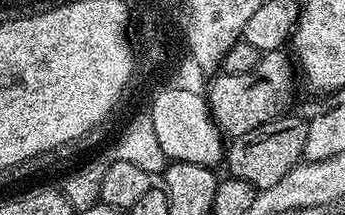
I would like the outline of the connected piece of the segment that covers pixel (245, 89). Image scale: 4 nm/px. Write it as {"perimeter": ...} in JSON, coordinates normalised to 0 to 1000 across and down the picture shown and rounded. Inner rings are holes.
{"perimeter":[[[817,228],[759,247],[730,330],[704,330],[699,349],[635,335],[609,419],[591,433],[632,595],[658,642],[675,647],[786,563],[852,414],[852,340],[858,358],[843,251]]]}

